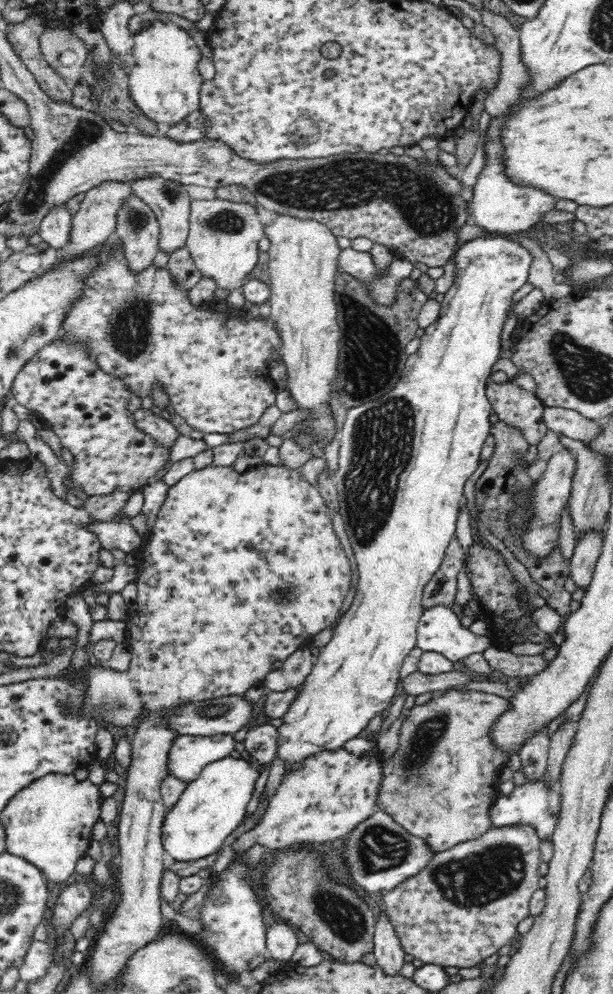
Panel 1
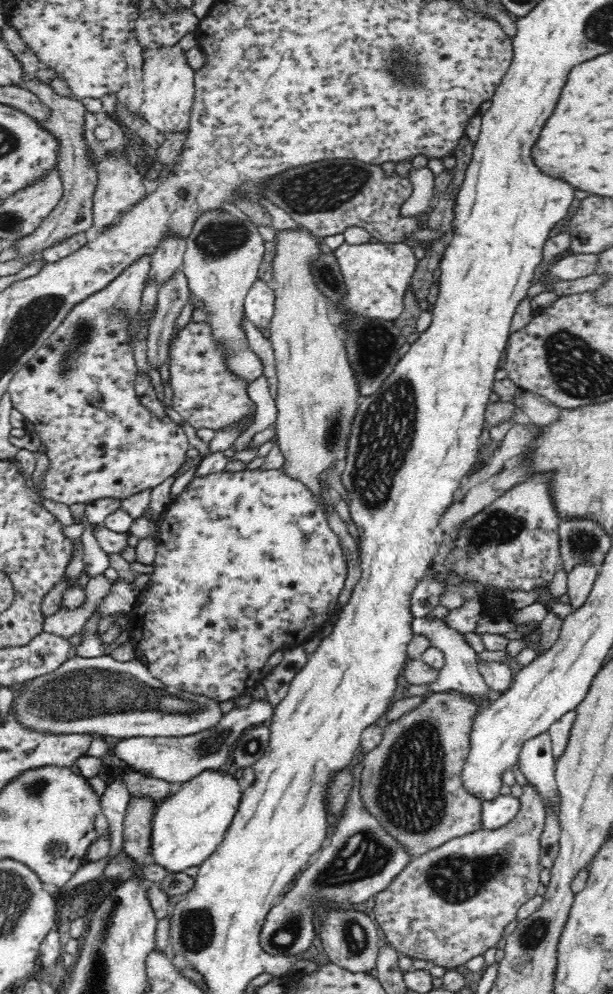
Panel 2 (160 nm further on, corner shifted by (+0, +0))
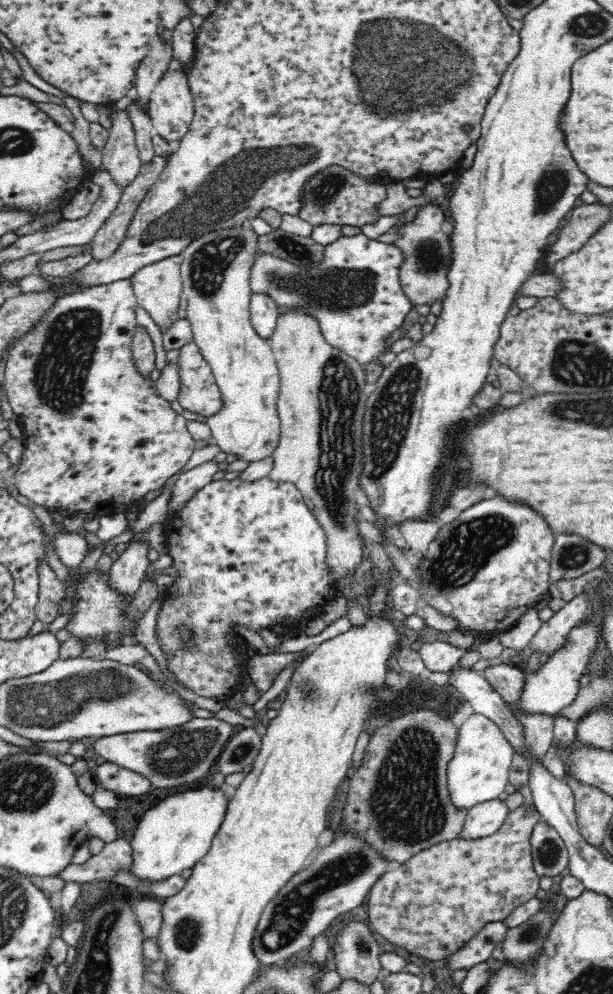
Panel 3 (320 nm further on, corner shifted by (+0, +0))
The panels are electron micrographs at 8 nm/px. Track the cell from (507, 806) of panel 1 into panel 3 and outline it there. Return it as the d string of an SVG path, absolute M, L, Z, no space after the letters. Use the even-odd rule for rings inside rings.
M499 799L473 806L466 812L459 839L472 841L495 834L501 830L508 813L506 804Z

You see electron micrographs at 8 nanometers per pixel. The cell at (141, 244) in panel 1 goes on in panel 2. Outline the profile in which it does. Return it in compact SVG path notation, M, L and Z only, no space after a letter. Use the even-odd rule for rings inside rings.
M140 257L139 261L136 261L132 266L128 266L119 277L109 282L108 286L96 291L94 294L90 294L88 298L84 298L82 302L72 306L72 310L68 310L66 318L42 342L38 351L35 352L35 356L32 356L31 360L28 360L20 370L17 370L8 384L7 390L11 397L11 404L14 409L24 416L24 429L27 433L40 437L43 450L48 456L47 470L42 474L40 486L34 484L30 488L33 498L39 502L42 500L52 500L52 502L60 502L60 504L66 504L69 507L79 502L88 505L101 498L130 498L134 494L140 494L144 490L151 490L162 484L162 482L166 482L186 462L186 451L190 448L190 442L184 428L174 423L168 415L158 417L156 413L152 413L148 407L144 407L143 403L140 402L139 396L136 395L135 377L138 372L134 360L134 338L136 334L131 332L131 326L135 318L138 317L140 298L145 287L144 282L146 282L148 270L150 270L150 260L150 257Z

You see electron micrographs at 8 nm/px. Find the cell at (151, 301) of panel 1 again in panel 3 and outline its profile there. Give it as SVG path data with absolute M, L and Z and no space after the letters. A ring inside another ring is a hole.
M194 341L180 348L179 362L182 388L180 388L180 396L177 397L177 400L182 408L193 413L202 414L207 418L216 414L218 410L224 407L224 403L220 401L220 390L213 378L213 373Z

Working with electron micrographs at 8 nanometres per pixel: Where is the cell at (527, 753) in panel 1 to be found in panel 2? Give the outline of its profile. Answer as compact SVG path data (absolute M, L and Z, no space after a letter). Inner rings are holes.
M528 784L523 788L522 795L519 797L521 809L516 813L516 816L498 830L482 830L479 829L471 834L452 838L449 842L438 846L436 849L430 850L425 854L414 857L404 870L400 870L400 874L396 874L396 878L392 879L389 886L376 895L376 903L374 904L374 921L380 926L390 945L393 946L400 954L408 955L413 960L430 961L439 967L454 970L458 966L463 966L475 956L483 955L488 948L499 946L503 942L504 927L516 918L518 909L528 903L532 898L537 896L538 887L540 886L540 871L542 869L539 864L540 838L541 832L545 826L547 812L542 803L542 797L538 795L538 791Z

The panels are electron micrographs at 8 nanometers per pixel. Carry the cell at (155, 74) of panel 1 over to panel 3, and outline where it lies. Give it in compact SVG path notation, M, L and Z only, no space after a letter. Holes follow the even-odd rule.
M182 69L166 72L151 92L148 103L147 115L153 128L168 143L177 145L189 129L194 111L187 73Z

